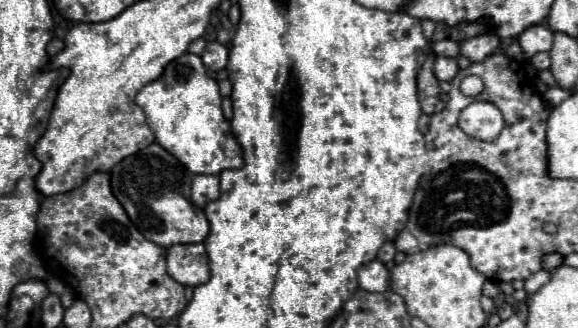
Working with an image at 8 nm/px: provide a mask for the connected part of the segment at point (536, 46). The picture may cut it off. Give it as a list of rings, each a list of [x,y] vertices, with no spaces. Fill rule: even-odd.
[[[533,25],[519,35],[519,45],[523,47],[527,59],[533,57],[533,53],[549,51],[553,45],[553,31],[547,25]]]

